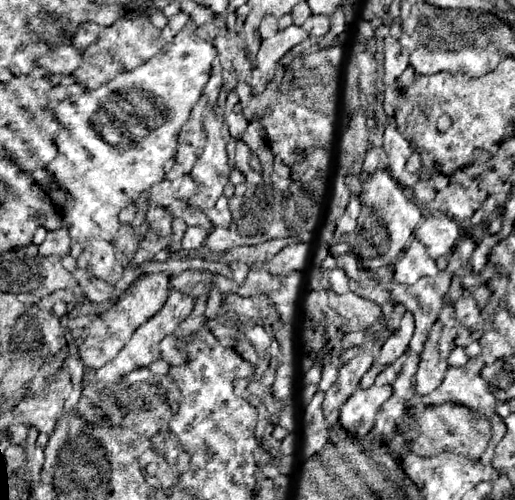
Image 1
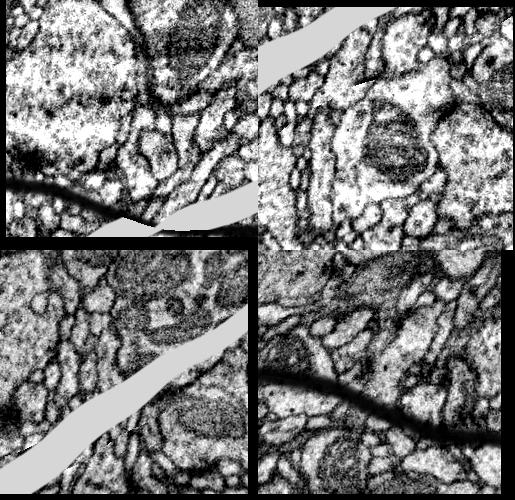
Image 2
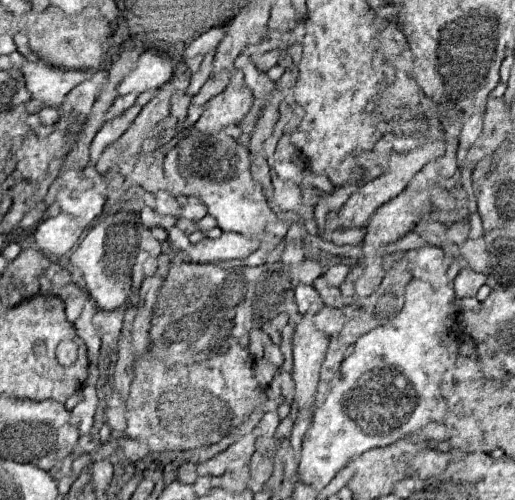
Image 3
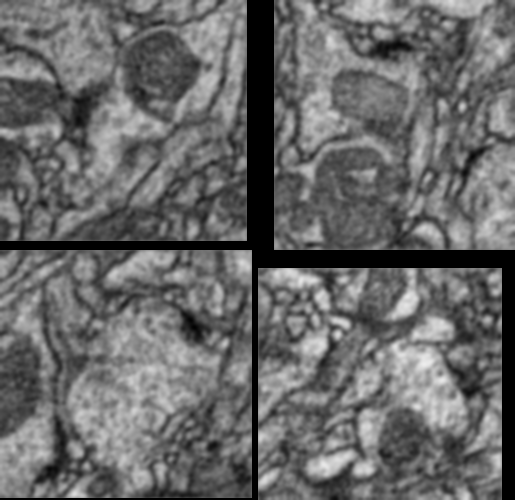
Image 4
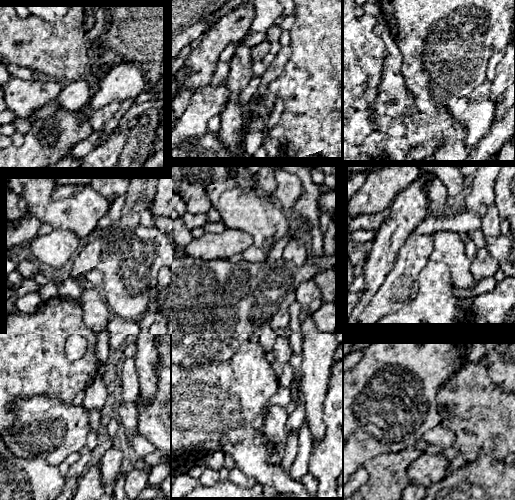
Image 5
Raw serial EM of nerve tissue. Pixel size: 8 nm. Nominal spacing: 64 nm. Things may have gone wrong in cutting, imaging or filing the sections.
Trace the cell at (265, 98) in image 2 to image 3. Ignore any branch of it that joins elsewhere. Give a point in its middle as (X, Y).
(257, 341)

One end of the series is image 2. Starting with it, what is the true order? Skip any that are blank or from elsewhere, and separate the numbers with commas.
2, 4, 5, 3, 1

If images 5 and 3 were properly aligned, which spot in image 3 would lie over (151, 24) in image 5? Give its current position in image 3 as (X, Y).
(172, 13)

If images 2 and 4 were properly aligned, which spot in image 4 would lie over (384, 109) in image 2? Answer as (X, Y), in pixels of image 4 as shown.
(161, 110)

